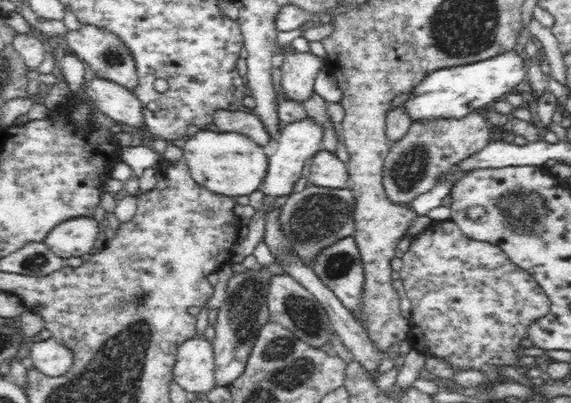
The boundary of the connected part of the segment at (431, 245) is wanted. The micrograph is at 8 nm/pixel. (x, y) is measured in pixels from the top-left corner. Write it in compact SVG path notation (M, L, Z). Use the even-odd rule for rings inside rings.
M451 219L440 222L432 221L423 232L410 239L409 248L402 254L403 267L398 271L400 275L399 283L403 287L403 294L406 295L406 303L409 306L408 314L411 318L413 333L410 334L408 340L413 344L413 349L426 356L445 359L445 362L451 364L451 368L455 368L457 372L471 369L479 370L487 376L487 385L493 385L504 380L498 368L505 366L517 368L517 361L521 357L518 348L522 348L521 341L528 338L527 325L533 323L535 319L547 315L550 309L549 298L544 293L543 288L535 281L535 278L518 265L513 264L499 246L468 238Z

